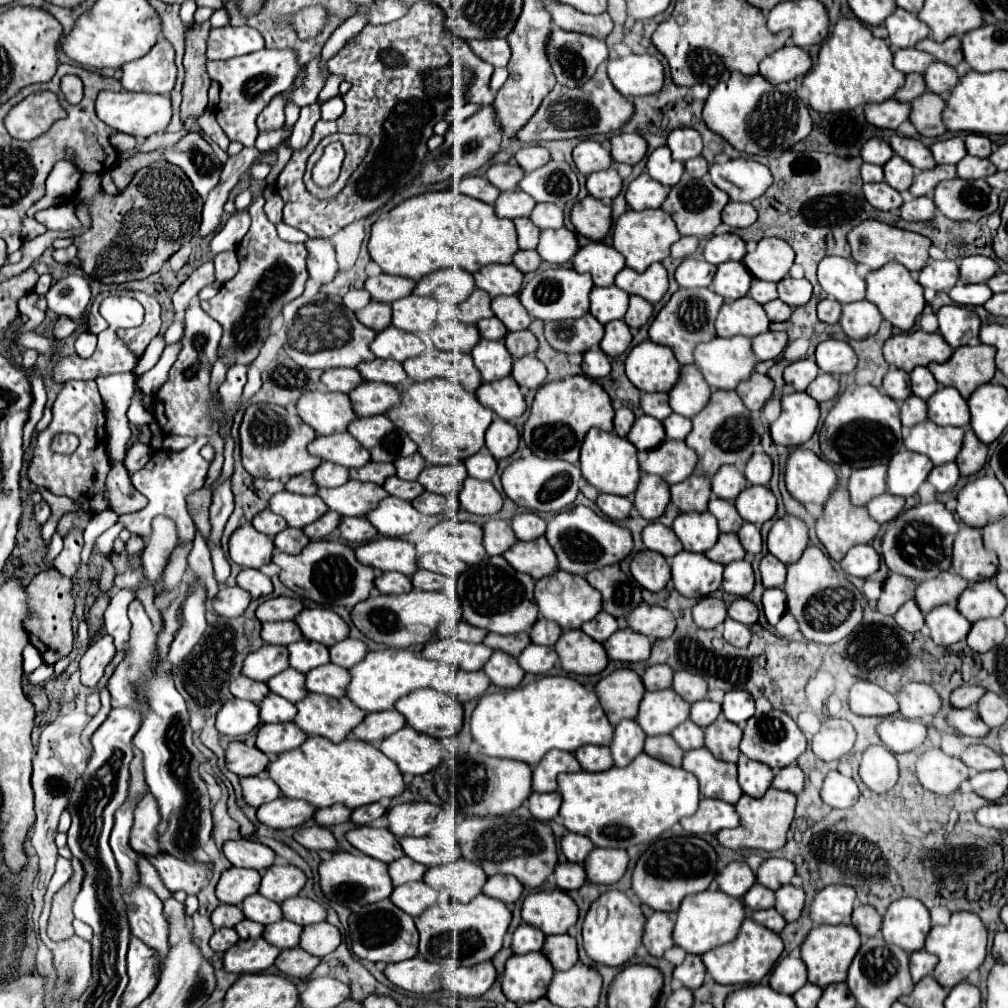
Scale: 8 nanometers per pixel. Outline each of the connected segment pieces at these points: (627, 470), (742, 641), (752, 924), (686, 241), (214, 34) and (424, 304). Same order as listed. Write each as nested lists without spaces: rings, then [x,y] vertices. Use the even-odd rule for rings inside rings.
[[[591,428],[581,446],[581,474],[599,492],[629,496],[635,492],[639,480],[637,448],[627,438],[621,438],[613,432],[605,432],[599,428]]]
[[[725,620],[723,622],[723,638],[733,644],[733,646],[747,646],[749,640],[751,640],[751,632],[749,632],[749,626],[741,624],[741,622],[735,622],[735,620]]]
[[[743,920],[735,940],[705,952],[701,958],[703,958],[703,964],[709,972],[709,976],[715,982],[719,982],[719,984],[751,984],[751,982],[759,982],[773,968],[773,964],[777,962],[781,952],[783,952],[783,942],[781,942],[779,934],[757,924],[755,920]]]
[[[683,236],[681,240],[677,240],[673,246],[671,246],[671,256],[673,258],[689,258],[689,256],[693,256],[695,254],[695,250],[697,250],[697,246],[699,246],[699,240],[697,238],[693,238],[693,236]]]
[[[249,26],[211,28],[207,38],[209,60],[229,60],[263,48],[263,36]]]
[[[405,296],[393,302],[393,326],[411,334],[427,332],[437,316],[437,300],[431,296]]]

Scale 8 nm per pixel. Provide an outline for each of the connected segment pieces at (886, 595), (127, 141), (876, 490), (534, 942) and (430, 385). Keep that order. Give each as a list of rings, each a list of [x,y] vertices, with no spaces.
[[[889,574],[885,584],[883,584],[883,592],[881,598],[877,602],[877,608],[881,614],[895,614],[901,604],[905,604],[905,600],[911,600],[915,594],[915,582],[903,574]]]
[[[115,132],[115,134],[111,134],[111,142],[113,142],[113,148],[115,148],[117,152],[131,150],[131,148],[135,148],[135,146],[137,146],[133,136],[129,136],[129,134],[121,134],[121,132]]]
[[[883,464],[853,470],[853,474],[849,478],[851,502],[855,506],[865,506],[873,496],[883,494],[887,490],[885,472],[887,472],[887,468]]]
[[[521,924],[511,938],[511,950],[515,954],[527,954],[527,952],[535,952],[541,950],[545,942],[545,934],[537,928],[537,926],[529,926],[529,924]]]
[[[433,378],[425,382],[407,382],[399,386],[401,402],[385,416],[405,430],[409,438],[419,446],[419,454],[427,464],[451,464],[451,460],[465,460],[477,454],[485,446],[485,430],[493,422],[495,412],[467,392],[461,384],[445,378]]]

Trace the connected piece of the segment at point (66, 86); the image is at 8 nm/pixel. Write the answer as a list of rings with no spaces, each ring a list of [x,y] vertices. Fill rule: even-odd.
[[[65,76],[61,80],[61,92],[69,104],[77,104],[83,98],[83,84],[77,76]]]

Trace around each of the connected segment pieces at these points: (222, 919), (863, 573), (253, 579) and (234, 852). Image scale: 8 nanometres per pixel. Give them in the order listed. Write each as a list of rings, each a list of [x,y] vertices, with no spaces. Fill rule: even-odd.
[[[219,904],[213,914],[211,914],[211,924],[215,930],[219,928],[233,928],[235,924],[239,924],[243,920],[243,912],[239,906],[225,906],[225,904]]]
[[[857,544],[845,554],[845,558],[841,560],[841,568],[845,574],[857,578],[869,578],[879,570],[879,562],[881,556],[873,550],[871,544]]]
[[[243,568],[237,576],[237,584],[251,594],[251,598],[269,596],[273,592],[273,582],[269,576],[265,576],[261,570]]]
[[[229,840],[223,844],[225,858],[239,868],[253,868],[253,870],[265,870],[273,864],[275,852],[259,842],[251,840]]]

